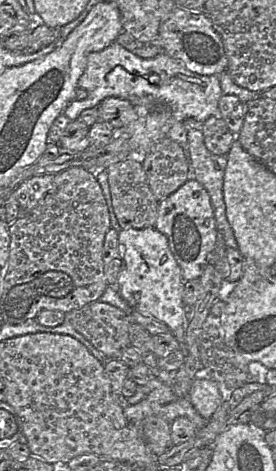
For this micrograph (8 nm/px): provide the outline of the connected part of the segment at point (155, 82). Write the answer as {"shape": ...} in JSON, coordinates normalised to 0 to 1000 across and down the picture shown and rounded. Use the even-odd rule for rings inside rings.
{"shape":[[[413,87],[380,104],[333,110],[319,117],[312,144],[283,170],[283,185],[315,193],[319,202],[301,212],[261,212],[232,231],[228,242],[257,257],[275,255],[308,231],[351,227],[388,206],[428,206],[471,214],[486,225],[569,223],[605,225],[616,231],[616,272],[605,291],[641,301],[674,323],[681,314],[678,276],[663,257],[678,251],[703,251],[739,259],[761,246],[793,242],[793,210],[808,202],[793,159],[728,159],[678,146],[667,132],[630,125],[598,110],[558,123],[511,123],[486,113],[446,102]]]}

